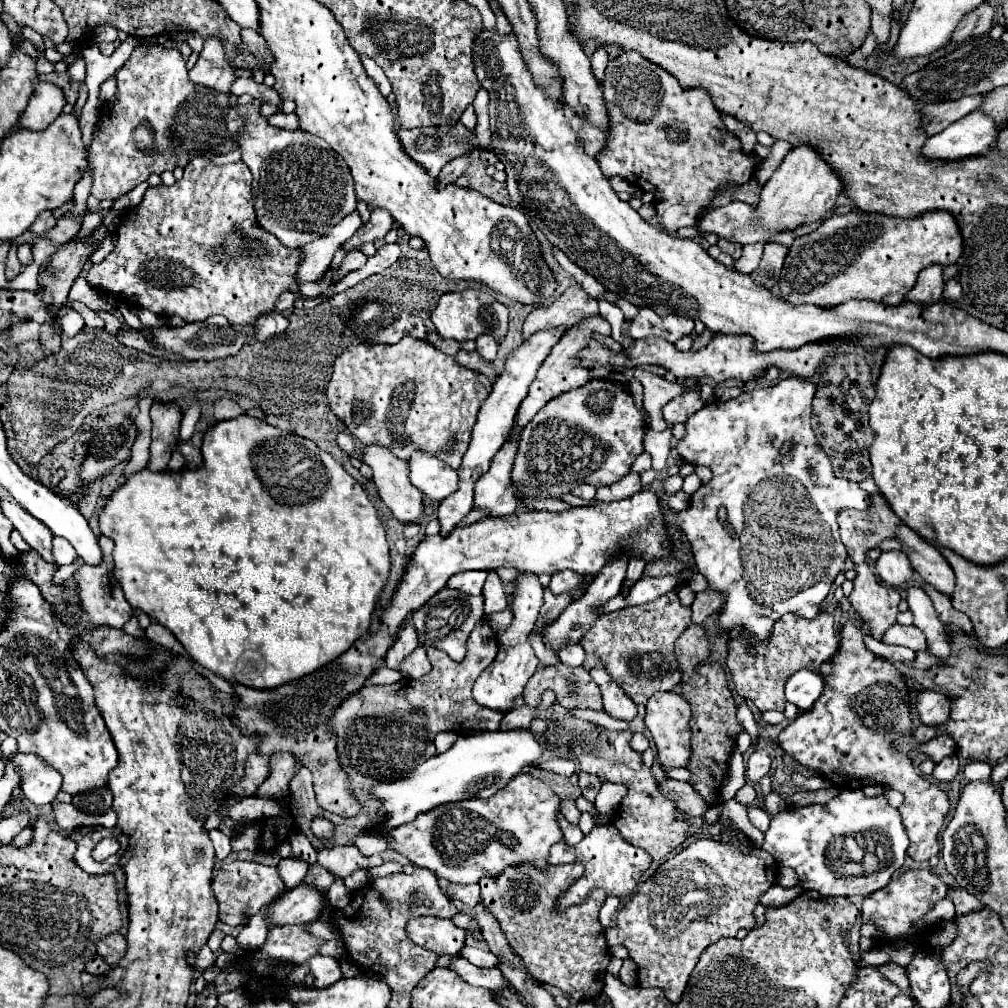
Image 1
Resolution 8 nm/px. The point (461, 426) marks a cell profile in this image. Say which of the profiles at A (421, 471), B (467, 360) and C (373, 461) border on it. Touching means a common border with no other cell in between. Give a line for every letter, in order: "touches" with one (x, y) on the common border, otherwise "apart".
A: touches (431, 455)
B: touches (464, 365)
C: touches (389, 449)

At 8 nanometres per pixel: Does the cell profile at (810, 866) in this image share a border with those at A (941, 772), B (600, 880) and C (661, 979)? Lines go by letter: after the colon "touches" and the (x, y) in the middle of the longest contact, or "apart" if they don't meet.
A: apart
B: apart
C: touches (770, 856)

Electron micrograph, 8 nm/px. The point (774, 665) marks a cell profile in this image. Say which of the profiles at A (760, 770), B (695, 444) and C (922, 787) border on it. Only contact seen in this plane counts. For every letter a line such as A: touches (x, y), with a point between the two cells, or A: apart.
A: apart
B: touches (779, 618)
C: touches (833, 656)

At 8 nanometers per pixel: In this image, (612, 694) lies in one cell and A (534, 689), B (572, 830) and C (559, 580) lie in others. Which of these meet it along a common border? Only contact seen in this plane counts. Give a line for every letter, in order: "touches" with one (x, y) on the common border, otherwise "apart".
A: touches (599, 689)
B: apart
C: apart

